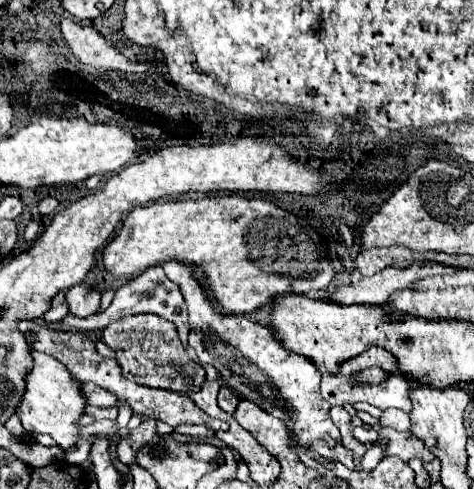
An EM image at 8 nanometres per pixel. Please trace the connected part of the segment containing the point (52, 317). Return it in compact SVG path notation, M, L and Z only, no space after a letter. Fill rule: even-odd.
M60 291L60 295L56 295L56 299L52 299L52 307L44 313L44 321L54 323L60 321L64 315L68 313L68 303L66 303L66 293Z

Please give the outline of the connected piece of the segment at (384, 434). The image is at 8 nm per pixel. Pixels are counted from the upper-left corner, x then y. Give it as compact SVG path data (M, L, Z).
M383 427L380 430L376 445L380 445L386 455L397 455L404 461L418 458L428 463L435 458L421 439L416 439L410 431L399 432L391 427Z

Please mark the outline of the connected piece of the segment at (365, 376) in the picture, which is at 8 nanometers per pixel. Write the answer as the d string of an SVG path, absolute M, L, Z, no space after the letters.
M366 369L366 371L360 371L360 375L358 375L358 379L362 383L382 383L386 377L388 375L382 369Z

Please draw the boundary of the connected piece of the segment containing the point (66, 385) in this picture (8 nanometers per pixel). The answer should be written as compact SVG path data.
M32 351L32 361L34 367L26 373L26 391L20 399L20 407L16 407L16 415L30 435L48 433L58 447L62 447L64 451L74 451L78 441L76 421L86 407L86 401L78 391L78 381L74 381L66 367L50 355Z

